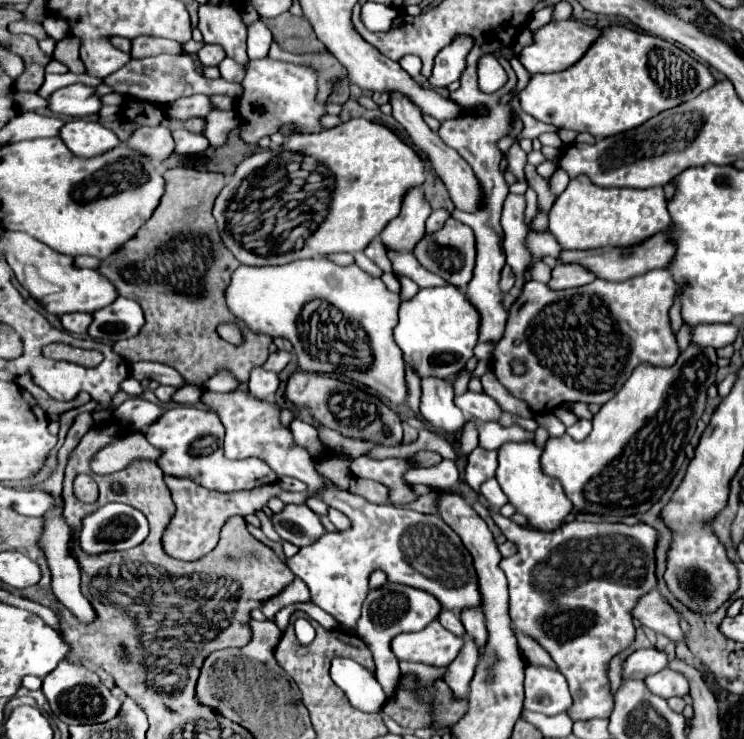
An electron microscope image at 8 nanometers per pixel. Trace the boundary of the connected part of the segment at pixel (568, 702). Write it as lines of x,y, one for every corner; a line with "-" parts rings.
526,666
526,710
538,708
538,712
546,716
554,716
566,712
572,706
572,696
568,692
566,678
542,666

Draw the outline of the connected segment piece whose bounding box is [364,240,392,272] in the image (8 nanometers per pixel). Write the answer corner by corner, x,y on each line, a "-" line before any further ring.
374,240
366,250
364,250
364,254
374,262
374,264
378,264
384,272
388,272
388,270
392,270
392,264
390,264
390,260
386,258
386,252
384,252
384,246
378,242
378,240

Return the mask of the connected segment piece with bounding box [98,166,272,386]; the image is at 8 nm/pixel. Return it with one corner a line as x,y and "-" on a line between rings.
193,166
166,170
164,178
166,192
152,218
124,244
124,248
120,248
120,252
104,258
98,268
120,296
138,300
146,316
140,334
118,340
112,350
128,362
148,360
168,364
176,368
188,384
196,386
220,370
228,370
238,382
248,382
252,368
262,366
268,358
268,344
272,340
250,332
242,322
242,344
230,344
216,332
220,324
234,322
224,302
224,290
232,272
240,266
220,242
212,216
212,204
224,188
226,178

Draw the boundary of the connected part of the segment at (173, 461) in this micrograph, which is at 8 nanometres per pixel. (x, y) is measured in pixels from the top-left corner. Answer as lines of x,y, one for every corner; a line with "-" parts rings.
176,406
172,410
166,410
154,424
150,424
144,430
144,436
154,448
162,452
158,466
164,474
190,478
208,490
248,490
258,484
270,484
278,480
272,468
268,468
268,464
264,464
264,460
260,458
228,460
224,456
224,426
214,412
206,412
194,406

